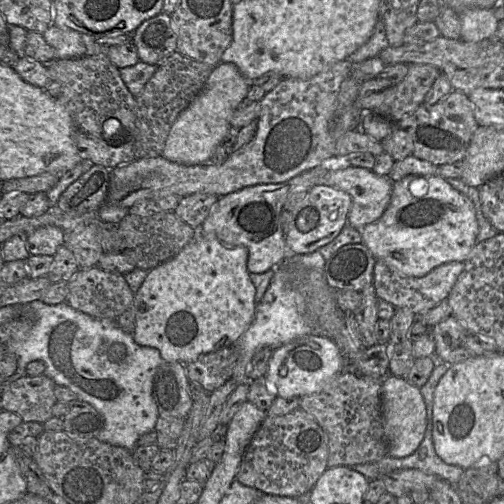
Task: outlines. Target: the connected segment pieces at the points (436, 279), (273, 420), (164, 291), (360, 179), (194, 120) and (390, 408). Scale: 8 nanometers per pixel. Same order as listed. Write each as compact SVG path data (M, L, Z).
M376 260L373 269L373 286L378 299L392 304L395 308L409 308L415 315L421 315L448 298L459 275L465 269L464 262L442 264L423 277L401 276L394 272L385 262Z
M299 407L285 415L266 416L244 453L236 479L266 494L299 497L311 491L327 464L327 436L314 417Z
M195 229L195 237L178 254L148 271L134 294L134 341L141 346L157 348L166 362L184 365L201 355L233 345L251 325L256 312L256 288L247 269L247 259L245 246L227 246L215 237L204 237L200 229Z
M354 166L327 171L322 184L336 187L351 196L348 224L360 233L365 225L383 215L392 193L389 176L380 176L372 170Z
M220 62L215 66L204 87L179 114L172 125L161 155L178 164L204 164L222 143L231 127L230 120L250 88L247 80L233 63Z
M387 375L381 383L381 399L388 454L397 458L409 456L421 444L427 426L426 405L420 388L405 378Z

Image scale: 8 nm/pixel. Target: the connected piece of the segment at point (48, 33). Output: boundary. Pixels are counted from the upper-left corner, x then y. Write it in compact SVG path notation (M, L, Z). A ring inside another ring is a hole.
M51 25L43 34L45 41L54 48L59 60L86 56L83 33Z

